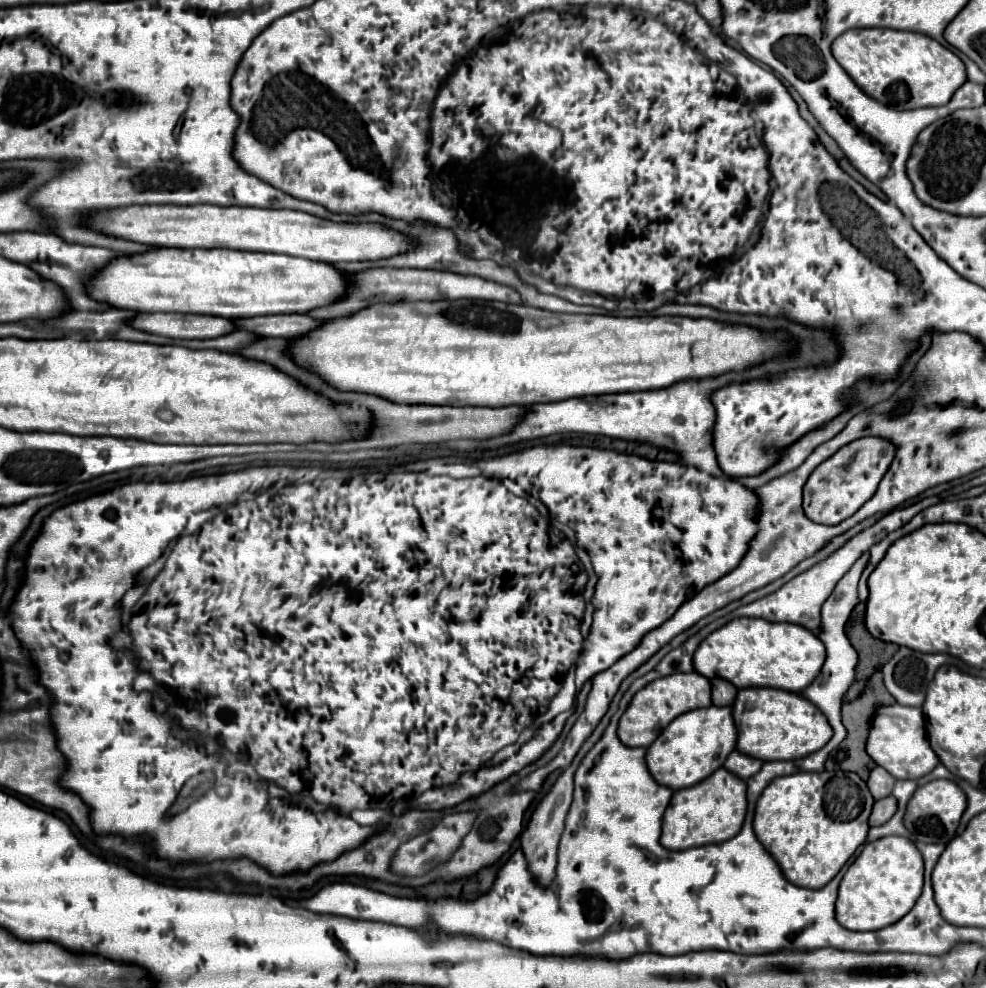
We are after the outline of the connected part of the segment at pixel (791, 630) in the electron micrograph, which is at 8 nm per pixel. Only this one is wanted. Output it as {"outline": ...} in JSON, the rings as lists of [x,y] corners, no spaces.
{"outline":[[[738,617],[712,631],[700,643],[694,653],[694,669],[708,679],[722,677],[734,683],[738,689],[776,687],[802,693],[814,681],[814,677],[818,677],[824,659],[826,649],[822,647],[820,639],[802,625]]]}

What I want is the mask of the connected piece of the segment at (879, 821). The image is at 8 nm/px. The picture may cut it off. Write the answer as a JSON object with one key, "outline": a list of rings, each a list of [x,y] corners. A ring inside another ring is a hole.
{"outline":[[[892,795],[878,799],[874,803],[874,809],[872,809],[872,815],[870,815],[870,827],[884,825],[896,813],[896,809],[898,809],[898,801]]]}

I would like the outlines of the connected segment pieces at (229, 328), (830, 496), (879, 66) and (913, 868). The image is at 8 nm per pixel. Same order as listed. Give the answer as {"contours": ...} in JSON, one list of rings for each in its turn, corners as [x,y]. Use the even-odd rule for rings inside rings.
{"contours":[[[[140,313],[132,327],[172,339],[214,339],[236,331],[228,319],[214,319],[214,315],[178,315],[178,313]]],[[[860,437],[838,449],[830,459],[820,463],[812,471],[812,475],[804,485],[802,507],[806,516],[814,523],[838,525],[850,515],[854,515],[874,495],[894,455],[896,455],[894,443],[882,437]],[[836,505],[850,505],[850,507],[836,507]],[[820,509],[834,509],[834,511],[820,511]]],[[[882,27],[850,29],[834,39],[832,55],[866,95],[892,109],[946,105],[966,81],[966,67],[958,55],[936,39],[914,31]]],[[[898,835],[866,843],[842,877],[836,901],[836,919],[852,931],[882,929],[904,917],[920,897],[924,883],[924,859],[918,847]]]]}

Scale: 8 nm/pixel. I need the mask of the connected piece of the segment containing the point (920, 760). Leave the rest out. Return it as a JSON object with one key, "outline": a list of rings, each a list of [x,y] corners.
{"outline":[[[898,703],[876,709],[866,751],[878,765],[882,765],[896,779],[920,779],[938,765],[938,757],[934,755],[928,743],[924,713],[918,707],[906,707]]]}

